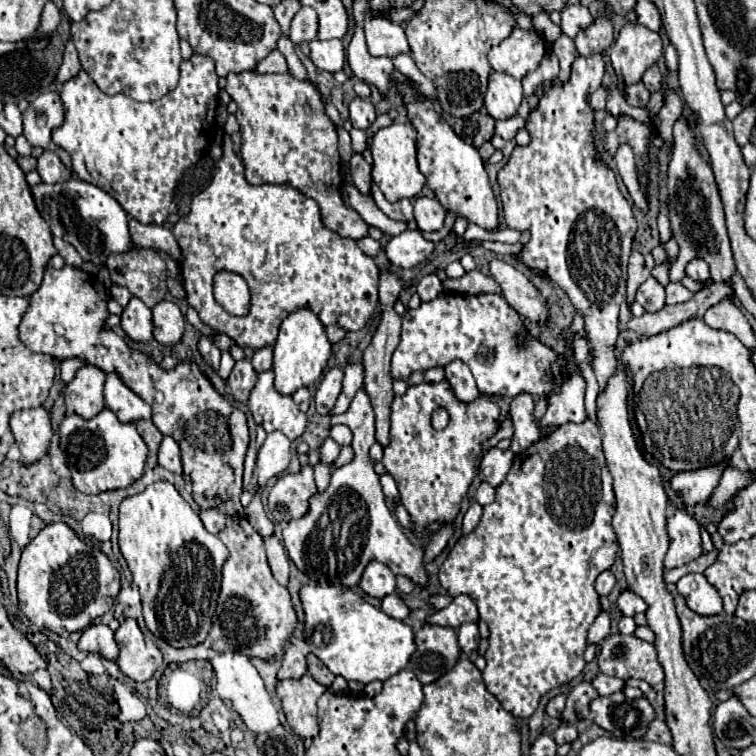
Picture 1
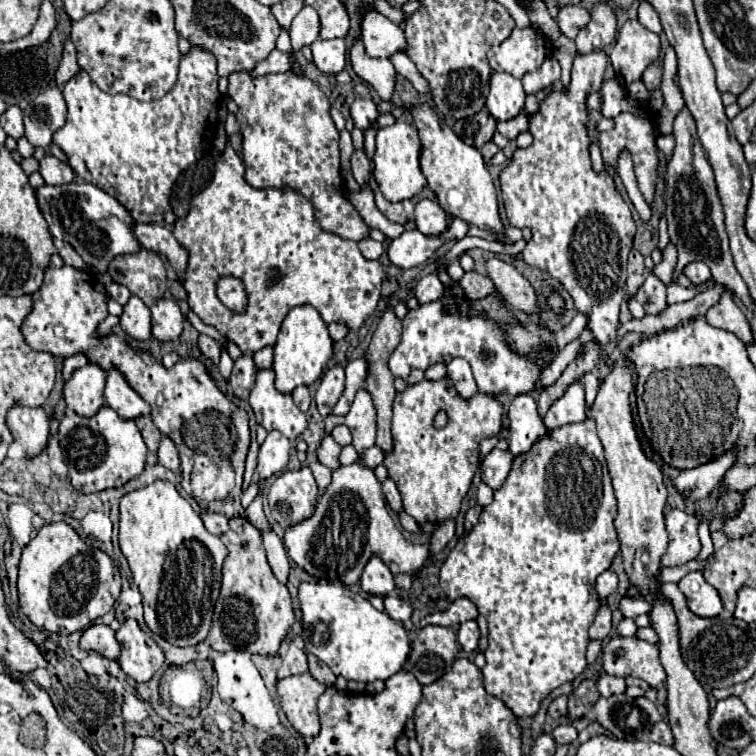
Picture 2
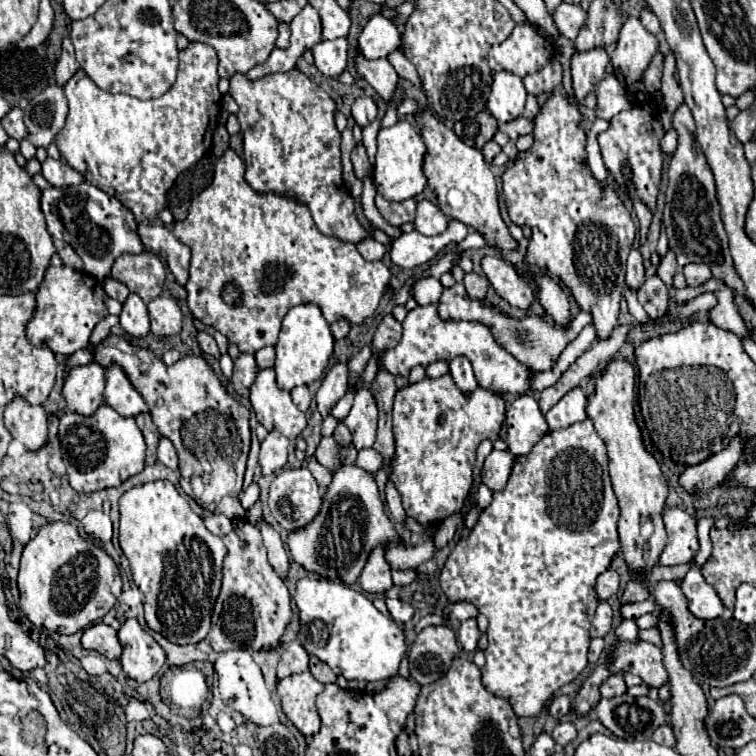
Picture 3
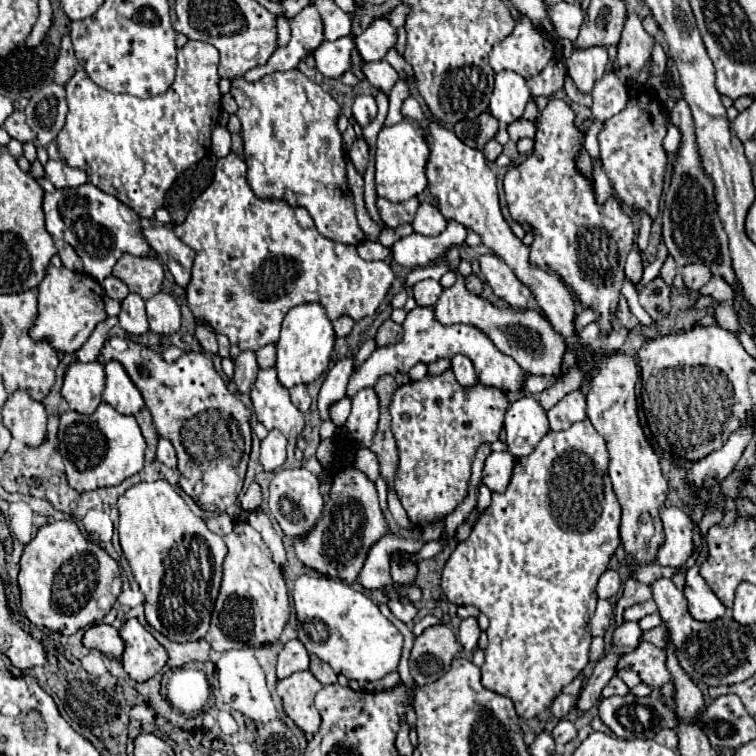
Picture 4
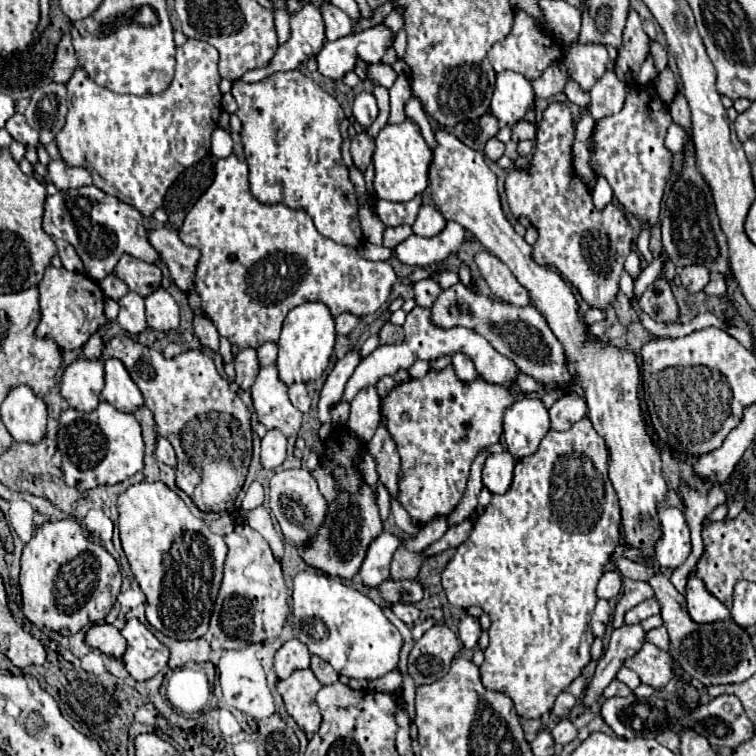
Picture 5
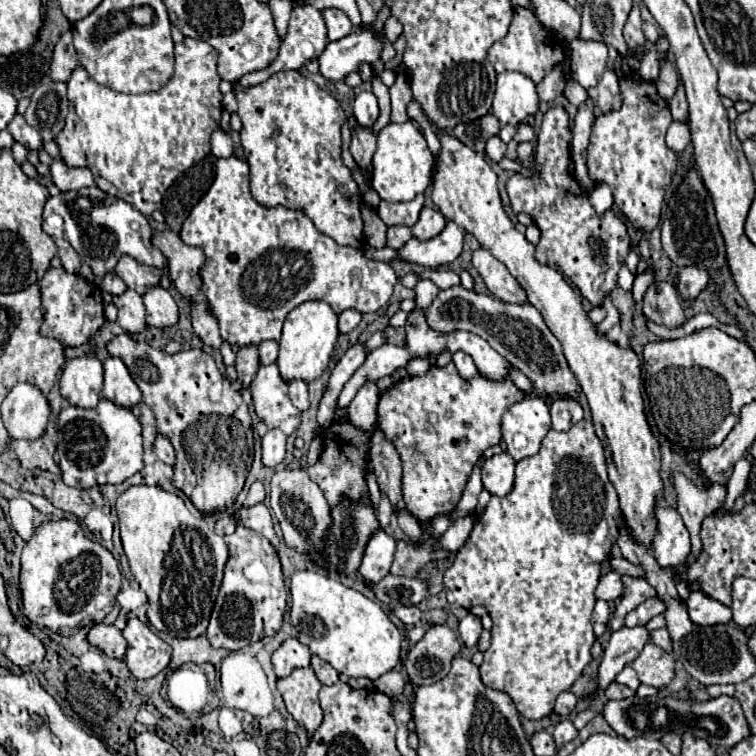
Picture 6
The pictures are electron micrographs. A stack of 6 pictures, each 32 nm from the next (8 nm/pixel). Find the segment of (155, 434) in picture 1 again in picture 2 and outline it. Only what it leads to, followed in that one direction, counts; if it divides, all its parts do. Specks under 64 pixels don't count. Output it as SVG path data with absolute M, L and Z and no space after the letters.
M150 416L138 418L136 420L136 426L138 426L138 430L140 430L140 434L142 434L142 438L144 438L146 446L148 446L148 460L146 460L146 464L148 466L154 466L156 464L156 450L158 450L158 444L160 444L162 434L154 426L154 422L150 420Z

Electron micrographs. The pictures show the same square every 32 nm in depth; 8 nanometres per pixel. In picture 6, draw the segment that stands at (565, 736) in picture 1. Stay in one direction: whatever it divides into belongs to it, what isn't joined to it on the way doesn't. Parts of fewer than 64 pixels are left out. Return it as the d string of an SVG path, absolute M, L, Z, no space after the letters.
M564 718L564 720L560 720L560 722L554 726L552 736L554 736L556 746L560 748L560 746L564 746L564 744L572 742L572 740L578 736L578 730L574 728L574 724L572 724L568 718Z

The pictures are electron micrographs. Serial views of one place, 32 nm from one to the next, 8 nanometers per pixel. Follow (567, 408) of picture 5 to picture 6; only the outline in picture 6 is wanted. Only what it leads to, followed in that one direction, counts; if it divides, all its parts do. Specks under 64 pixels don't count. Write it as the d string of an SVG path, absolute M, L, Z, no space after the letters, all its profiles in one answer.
M560 398L554 402L554 408L552 408L552 428L562 432L562 430L570 430L576 422L582 420L584 416L584 406L580 400L574 400L574 398Z

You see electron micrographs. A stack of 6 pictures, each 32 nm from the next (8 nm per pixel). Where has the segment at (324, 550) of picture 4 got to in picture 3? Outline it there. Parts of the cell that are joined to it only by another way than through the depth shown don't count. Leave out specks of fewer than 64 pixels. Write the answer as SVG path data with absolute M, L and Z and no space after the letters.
M340 466L334 472L318 516L304 528L288 532L286 542L290 556L308 572L328 580L340 580L344 584L354 584L358 580L370 552L376 546L384 546L386 562L392 570L416 570L436 552L432 540L416 544L416 548L402 544L400 534L384 510L374 476L358 466Z

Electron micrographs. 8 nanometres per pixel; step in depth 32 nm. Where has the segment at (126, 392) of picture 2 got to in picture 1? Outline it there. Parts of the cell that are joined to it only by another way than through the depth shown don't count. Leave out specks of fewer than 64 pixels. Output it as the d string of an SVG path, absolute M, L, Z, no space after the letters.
M108 374L104 386L104 398L106 398L106 408L110 408L116 414L116 418L124 424L148 420L152 416L150 404L146 404L140 396L136 396L118 378L118 374Z

